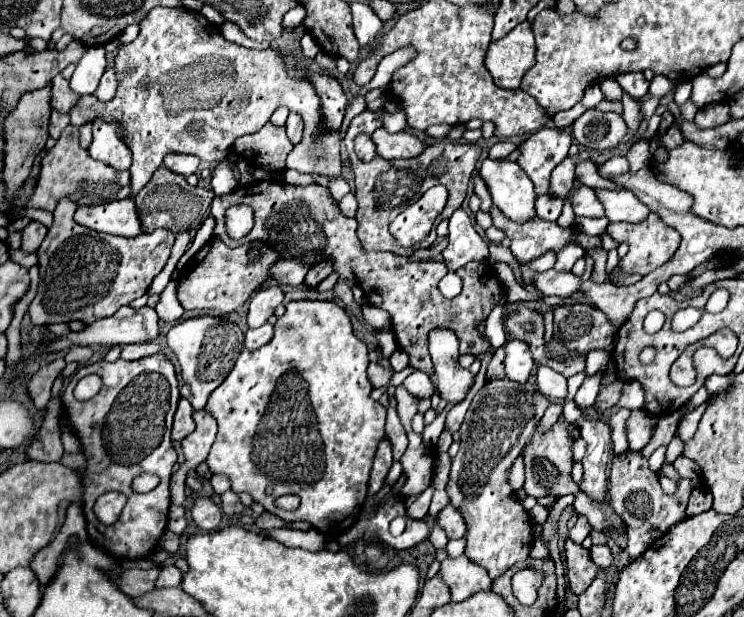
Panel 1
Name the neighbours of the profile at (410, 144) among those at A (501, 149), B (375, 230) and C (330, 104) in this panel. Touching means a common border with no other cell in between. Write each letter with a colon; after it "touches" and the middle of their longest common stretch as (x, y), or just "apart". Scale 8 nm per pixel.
A: apart
B: touches (400, 157)
C: apart

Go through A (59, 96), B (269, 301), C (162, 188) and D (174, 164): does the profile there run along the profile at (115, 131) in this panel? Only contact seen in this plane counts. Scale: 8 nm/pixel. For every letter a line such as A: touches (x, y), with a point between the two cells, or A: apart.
A: apart
B: apart
C: apart
D: apart

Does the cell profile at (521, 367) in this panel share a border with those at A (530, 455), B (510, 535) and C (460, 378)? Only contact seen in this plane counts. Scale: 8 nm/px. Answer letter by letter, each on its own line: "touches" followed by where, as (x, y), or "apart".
A: apart
B: touches (515, 381)
C: apart

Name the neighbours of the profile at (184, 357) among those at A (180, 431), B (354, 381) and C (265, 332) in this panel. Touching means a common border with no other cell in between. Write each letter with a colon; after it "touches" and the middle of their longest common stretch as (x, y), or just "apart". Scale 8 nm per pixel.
A: touches (188, 402)
B: touches (223, 380)
C: touches (243, 342)

